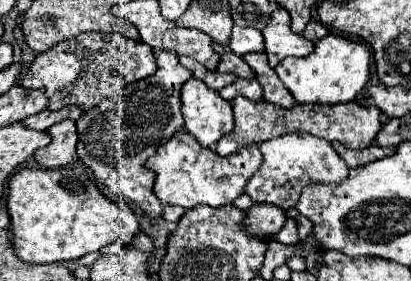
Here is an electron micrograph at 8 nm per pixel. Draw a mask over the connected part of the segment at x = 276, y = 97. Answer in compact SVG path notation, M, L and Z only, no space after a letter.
M263 52L247 54L247 56L243 56L243 60L253 68L257 82L263 88L265 102L275 104L275 106L283 106L283 108L293 108L297 104L295 98L287 92L287 88L283 88L281 80L275 76L275 72L269 68L267 56L263 56Z

